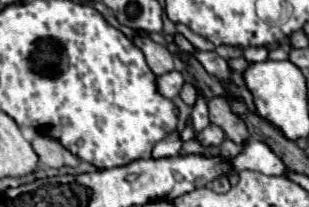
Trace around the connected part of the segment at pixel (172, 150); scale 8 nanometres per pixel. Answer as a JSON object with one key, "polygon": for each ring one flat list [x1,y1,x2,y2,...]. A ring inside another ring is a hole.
{"polygon":[[174,131,172,135,168,135,168,139,162,139,154,151,152,151,152,157,158,159,158,157,172,157,172,155,178,155,182,149,182,139,180,139,180,133]]}

